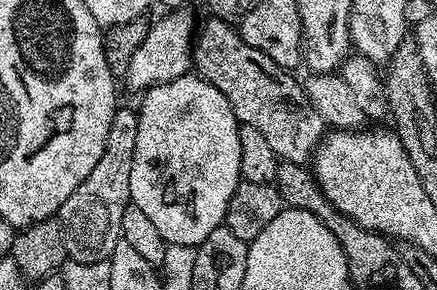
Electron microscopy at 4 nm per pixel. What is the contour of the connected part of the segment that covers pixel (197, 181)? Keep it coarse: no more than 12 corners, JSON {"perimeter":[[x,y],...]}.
{"perimeter":[[194,73],[137,106],[131,203],[166,243],[224,226],[240,122]]}

